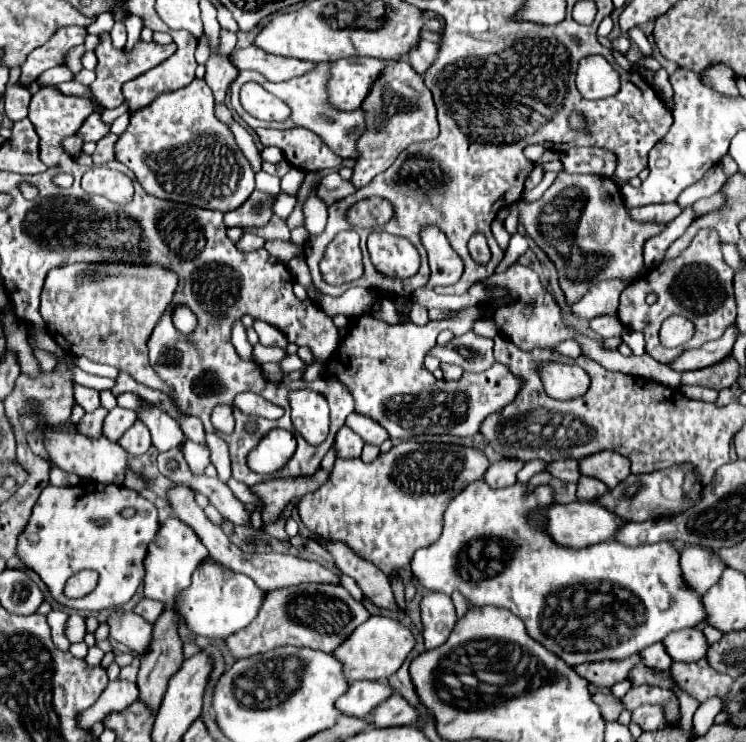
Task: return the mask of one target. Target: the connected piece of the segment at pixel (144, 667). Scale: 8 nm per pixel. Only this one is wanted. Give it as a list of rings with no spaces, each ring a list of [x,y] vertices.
[[[173,606],[165,608],[163,614],[159,616],[159,620],[155,622],[155,630],[153,630],[153,644],[149,648],[149,652],[145,656],[141,656],[141,670],[137,676],[137,686],[141,690],[141,702],[149,704],[153,710],[159,708],[163,694],[167,690],[167,682],[169,678],[181,668],[183,664],[183,642],[177,634],[177,626],[179,626],[179,614]]]

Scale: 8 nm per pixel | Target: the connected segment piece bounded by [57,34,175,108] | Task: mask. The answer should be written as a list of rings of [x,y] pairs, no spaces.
[[[101,34],[101,44],[99,48],[95,50],[97,54],[97,68],[95,68],[95,74],[97,74],[97,80],[91,84],[91,86],[83,86],[83,84],[77,84],[75,80],[71,82],[63,82],[63,84],[57,84],[57,88],[61,88],[61,92],[65,94],[75,94],[75,96],[95,96],[97,102],[103,106],[103,108],[117,108],[125,98],[123,98],[123,92],[121,92],[121,86],[141,74],[145,74],[147,70],[155,68],[157,64],[161,64],[163,60],[167,60],[171,54],[175,52],[175,44],[167,44],[167,46],[159,46],[155,42],[139,42],[137,48],[129,54],[125,54],[123,50],[115,50],[111,40],[109,40],[109,34]]]

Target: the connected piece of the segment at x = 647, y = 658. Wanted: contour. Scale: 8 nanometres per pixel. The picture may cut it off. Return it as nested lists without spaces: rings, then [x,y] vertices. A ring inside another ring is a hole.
[[[663,642],[653,644],[653,646],[645,648],[645,650],[641,650],[641,656],[643,656],[645,666],[655,668],[655,670],[669,670],[671,664],[673,664],[673,660],[669,658],[669,654],[667,654]]]

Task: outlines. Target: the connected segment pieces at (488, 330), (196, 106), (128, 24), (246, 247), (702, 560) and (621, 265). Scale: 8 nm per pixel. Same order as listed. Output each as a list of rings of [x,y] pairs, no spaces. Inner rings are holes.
[[[486,319],[476,321],[472,330],[478,335],[491,339],[493,339],[499,333],[495,322]]]
[[[195,78],[189,86],[181,90],[159,94],[151,104],[137,110],[135,116],[131,116],[125,134],[119,136],[115,144],[115,152],[117,152],[117,160],[125,164],[129,170],[133,170],[141,186],[157,198],[185,202],[185,204],[219,210],[219,212],[231,212],[239,208],[255,190],[253,170],[247,158],[243,156],[241,148],[237,146],[233,132],[215,116],[213,92],[207,86],[207,82],[201,78]]]
[[[130,15],[125,18],[124,24],[127,31],[127,42],[123,50],[129,52],[140,39],[140,33],[143,28],[143,21],[139,17]]]
[[[245,231],[243,238],[237,242],[237,248],[243,250],[243,252],[249,252],[249,250],[257,250],[257,248],[261,248],[261,246],[259,246],[259,236],[252,231]]]
[[[691,546],[681,552],[681,568],[687,584],[693,584],[697,592],[705,594],[723,574],[727,564],[717,552],[709,552],[701,546]]]
[[[561,174],[551,188],[531,204],[519,204],[519,224],[523,224],[527,236],[547,254],[559,274],[559,286],[567,304],[575,304],[593,284],[609,278],[633,280],[643,268],[643,244],[665,230],[665,224],[641,224],[631,220],[627,206],[623,204],[621,188],[613,178],[597,174]]]

